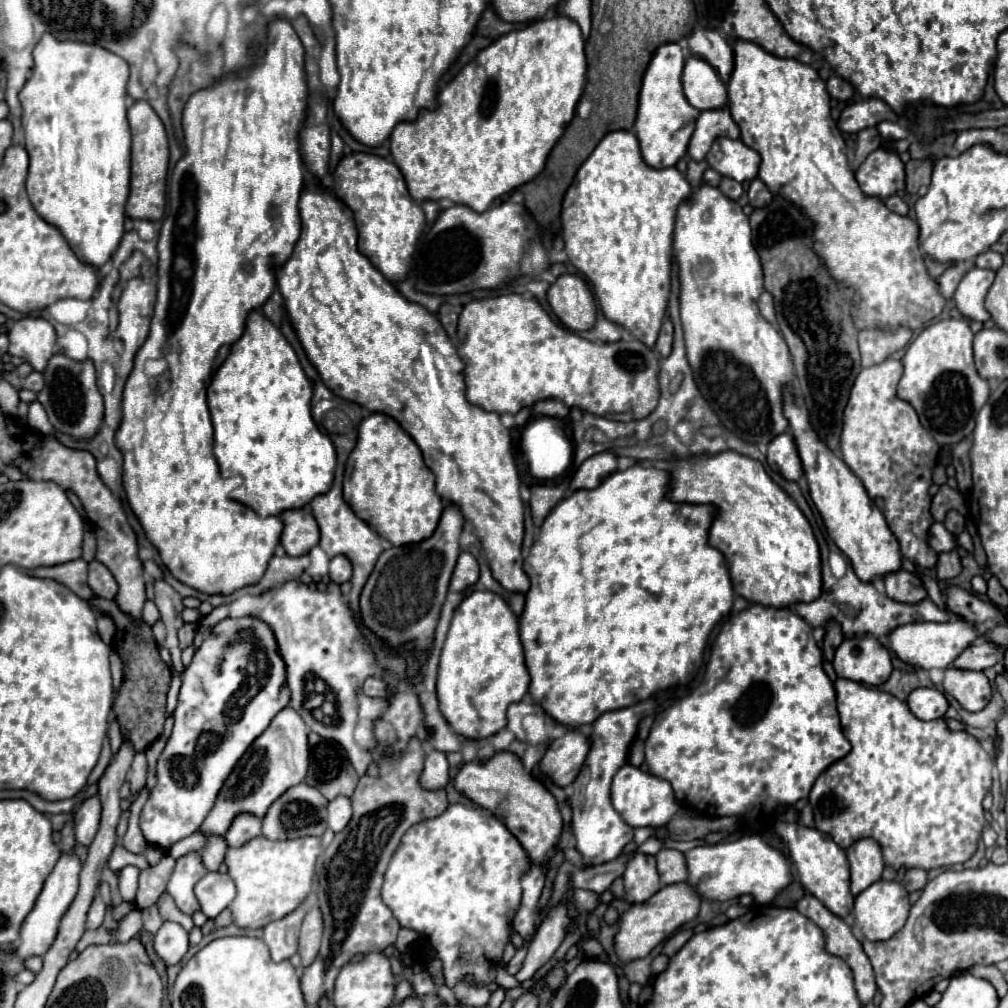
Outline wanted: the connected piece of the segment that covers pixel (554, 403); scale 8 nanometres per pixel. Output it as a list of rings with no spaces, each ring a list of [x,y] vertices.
[[[544,399],[544,401],[538,401],[538,403],[534,405],[532,413],[538,415],[538,417],[546,415],[546,417],[564,419],[564,417],[570,413],[570,409],[568,409],[562,401],[558,401],[558,399]]]

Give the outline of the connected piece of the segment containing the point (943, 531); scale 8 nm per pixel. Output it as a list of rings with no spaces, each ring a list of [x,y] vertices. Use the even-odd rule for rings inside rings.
[[[932,523],[928,543],[936,553],[944,553],[944,551],[952,551],[956,547],[956,537],[942,523]]]

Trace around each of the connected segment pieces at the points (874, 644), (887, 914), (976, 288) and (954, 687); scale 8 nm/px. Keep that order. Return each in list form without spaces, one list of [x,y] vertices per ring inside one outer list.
[[[848,637],[834,653],[834,671],[838,677],[882,685],[892,673],[890,651],[874,637]]]
[[[878,879],[864,889],[854,903],[854,915],[870,941],[890,939],[906,923],[910,909],[908,891],[900,881]]]
[[[972,267],[964,279],[960,281],[956,293],[954,293],[954,301],[956,307],[962,315],[970,317],[972,321],[988,321],[990,313],[984,309],[984,299],[986,293],[990,289],[990,285],[994,283],[996,273],[990,269],[980,269],[980,267]]]
[[[948,667],[942,687],[948,695],[958,699],[966,711],[982,711],[992,699],[990,681],[982,671]]]

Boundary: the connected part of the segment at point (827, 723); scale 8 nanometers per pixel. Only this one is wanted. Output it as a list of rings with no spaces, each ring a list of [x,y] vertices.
[[[752,605],[748,609],[744,609],[738,615],[732,615],[720,629],[718,637],[716,637],[716,645],[711,650],[710,658],[706,667],[706,677],[701,683],[684,699],[680,699],[678,703],[674,703],[672,707],[668,707],[666,711],[658,713],[650,735],[646,739],[646,765],[648,771],[660,779],[670,781],[676,799],[680,803],[692,805],[700,811],[712,811],[710,815],[714,817],[730,817],[730,815],[738,815],[742,813],[746,807],[750,807],[752,803],[756,803],[756,799],[760,795],[770,797],[772,801],[778,801],[778,805],[794,805],[798,799],[806,799],[814,781],[818,779],[818,775],[828,769],[834,761],[842,759],[846,753],[850,751],[850,743],[842,733],[840,727],[840,719],[838,719],[838,711],[836,711],[836,691],[832,681],[828,679],[828,675],[822,669],[822,651],[818,649],[814,637],[812,637],[812,627],[798,617],[792,609],[782,607],[764,607],[764,605]]]

